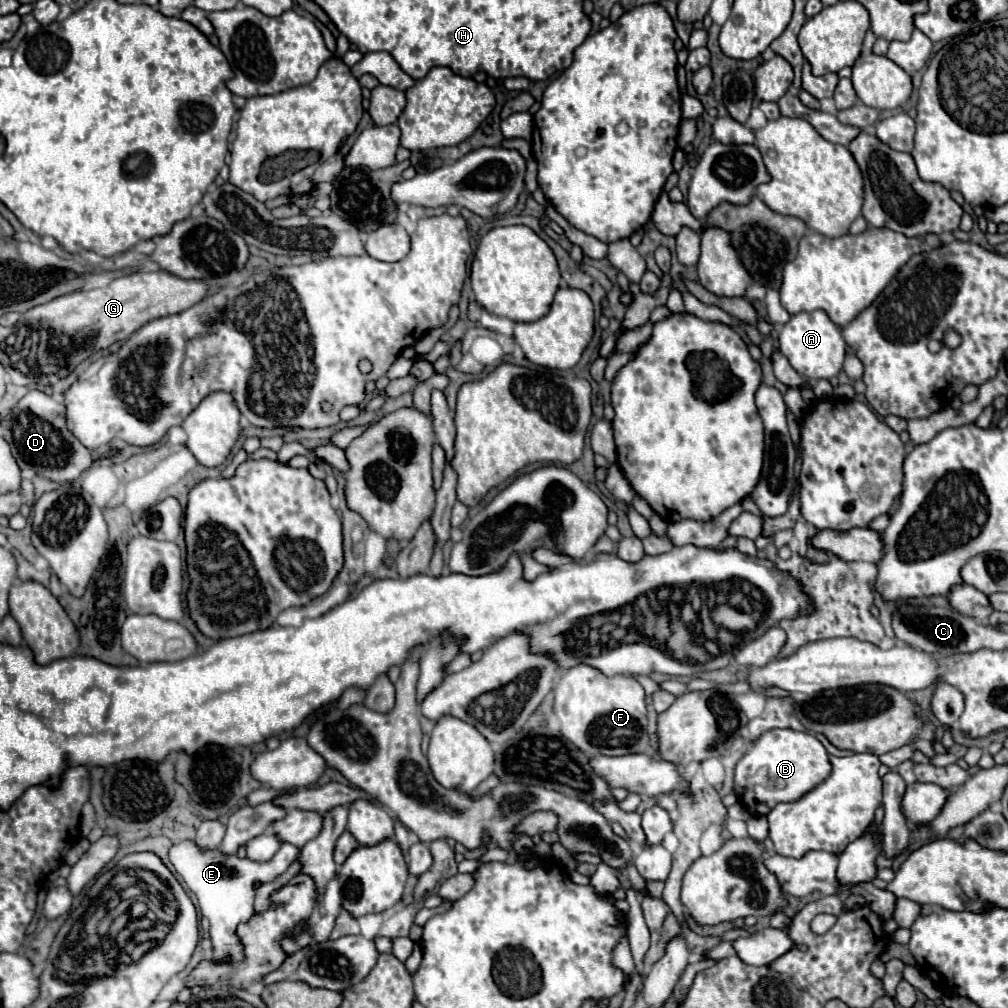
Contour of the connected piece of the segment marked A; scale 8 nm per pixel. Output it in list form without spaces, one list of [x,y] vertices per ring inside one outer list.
[[[824,310],[794,314],[782,326],[778,342],[780,342],[778,344],[780,352],[786,354],[792,368],[810,380],[820,380],[820,378],[828,380],[842,370],[844,354],[846,354],[846,342],[840,334],[840,328],[828,318],[828,314]]]

